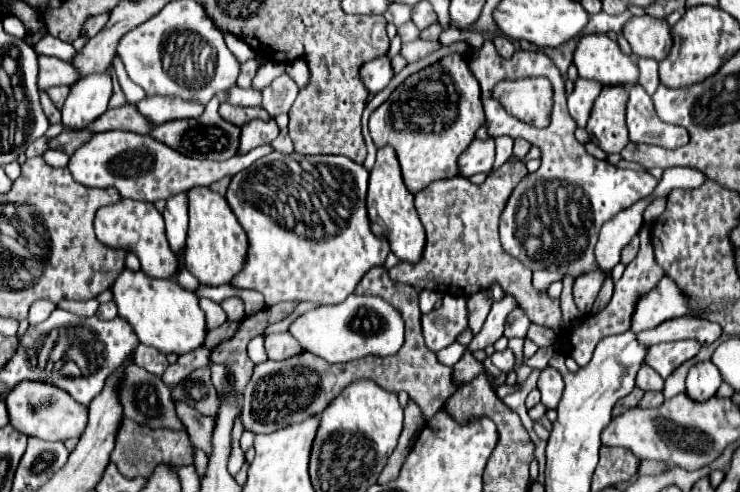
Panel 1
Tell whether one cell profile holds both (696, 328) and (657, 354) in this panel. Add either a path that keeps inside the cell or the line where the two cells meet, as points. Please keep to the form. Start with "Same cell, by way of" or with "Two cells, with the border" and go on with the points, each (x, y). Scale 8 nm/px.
Two cells, with the border (647, 348), (651, 347), (653, 344), (656, 343), (677, 341), (682, 339), (696, 339), (696, 341), (699, 341), (703, 346)

